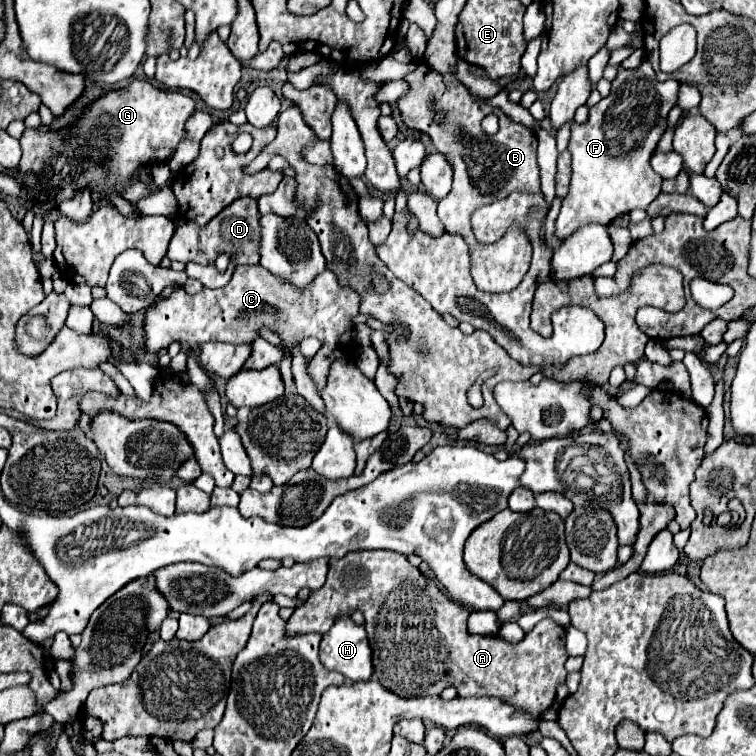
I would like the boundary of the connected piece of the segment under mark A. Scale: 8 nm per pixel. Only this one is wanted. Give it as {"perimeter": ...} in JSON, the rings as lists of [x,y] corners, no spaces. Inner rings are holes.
{"perimeter":[[[368,550],[368,552],[350,552],[344,558],[334,558],[328,564],[328,576],[322,588],[310,592],[308,600],[294,610],[286,622],[286,634],[302,632],[320,632],[326,634],[338,616],[352,616],[356,610],[364,614],[366,634],[372,648],[374,678],[390,692],[402,698],[432,696],[438,698],[440,692],[448,686],[458,690],[458,696],[494,696],[508,702],[514,708],[520,708],[534,718],[540,718],[556,700],[556,688],[566,680],[568,672],[564,662],[568,658],[564,650],[566,630],[554,620],[546,618],[534,626],[532,632],[512,644],[500,636],[482,636],[468,632],[468,608],[452,602],[432,580],[432,590],[426,590],[430,580],[408,562],[404,554],[392,550]]]}

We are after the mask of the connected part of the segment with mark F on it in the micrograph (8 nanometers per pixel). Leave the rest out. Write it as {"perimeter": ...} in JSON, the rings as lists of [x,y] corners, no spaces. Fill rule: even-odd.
{"perimeter":[[[648,60],[646,64],[634,70],[626,70],[624,66],[618,66],[618,74],[612,80],[610,94],[590,108],[588,120],[584,124],[572,122],[572,138],[568,144],[568,150],[572,154],[572,182],[570,182],[570,192],[564,198],[562,210],[556,218],[556,236],[560,240],[568,238],[574,230],[578,230],[584,224],[590,222],[608,224],[622,212],[632,212],[636,208],[646,210],[650,202],[660,194],[662,180],[650,168],[650,156],[666,130],[668,112],[676,106],[678,88],[680,88],[678,82],[676,84],[658,82],[652,64]]]}

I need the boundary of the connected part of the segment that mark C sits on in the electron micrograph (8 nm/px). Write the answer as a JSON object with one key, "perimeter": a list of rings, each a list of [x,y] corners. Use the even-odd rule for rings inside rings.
{"perimeter":[[[238,264],[224,288],[204,288],[198,294],[188,294],[184,288],[176,288],[168,298],[158,298],[146,310],[142,352],[156,354],[160,348],[168,348],[172,342],[180,342],[190,348],[196,348],[204,342],[252,344],[254,338],[260,338],[258,330],[262,326],[276,332],[286,350],[292,350],[292,346],[300,340],[314,336],[322,342],[322,348],[308,360],[308,374],[318,390],[322,390],[334,360],[354,360],[354,342],[342,344],[340,336],[346,330],[352,330],[352,320],[360,314],[358,308],[360,294],[354,288],[342,288],[330,270],[318,274],[312,286],[306,292],[300,292],[272,276],[260,264]]]}

